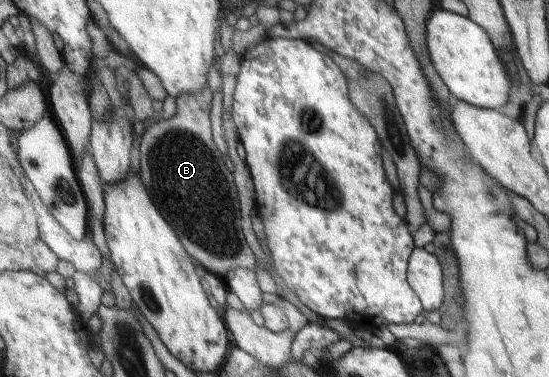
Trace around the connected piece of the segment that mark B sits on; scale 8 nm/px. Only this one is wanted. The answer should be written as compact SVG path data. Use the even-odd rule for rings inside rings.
M204 85L196 93L181 93L175 98L175 115L167 119L157 119L139 139L139 175L149 199L175 232L183 249L199 261L206 272L225 278L235 268L255 270L255 257L247 247L239 227L239 203L231 173L225 169L223 159L215 145L211 143L209 129L209 107L211 91Z

